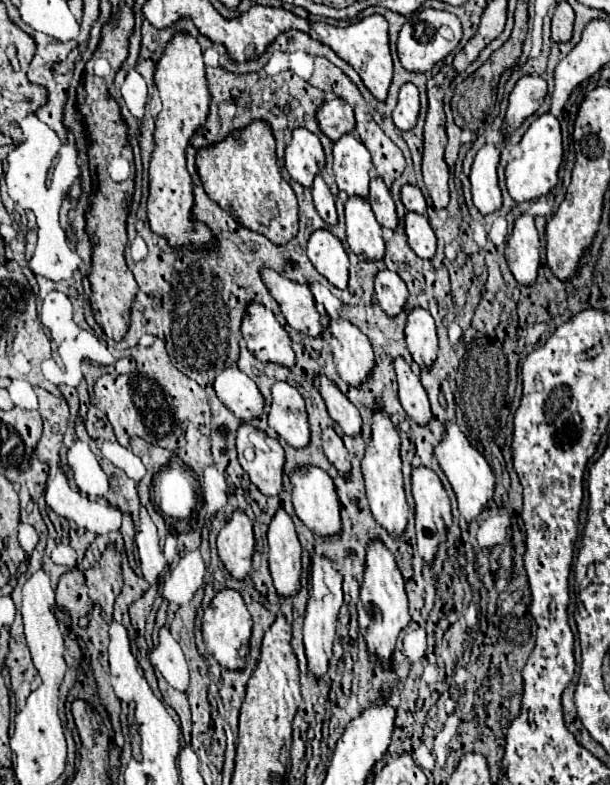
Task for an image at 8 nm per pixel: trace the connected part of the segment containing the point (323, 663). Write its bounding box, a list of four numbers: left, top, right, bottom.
[303,555,343,677]

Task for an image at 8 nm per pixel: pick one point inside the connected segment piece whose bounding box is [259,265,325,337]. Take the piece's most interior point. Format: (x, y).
(296, 302)

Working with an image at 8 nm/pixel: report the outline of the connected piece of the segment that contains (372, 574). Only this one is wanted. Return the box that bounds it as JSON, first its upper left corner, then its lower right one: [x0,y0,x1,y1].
[357,539,411,661]

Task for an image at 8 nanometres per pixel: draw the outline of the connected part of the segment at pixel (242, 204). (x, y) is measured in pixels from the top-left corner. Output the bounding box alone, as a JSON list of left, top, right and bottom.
[195,121,297,245]

